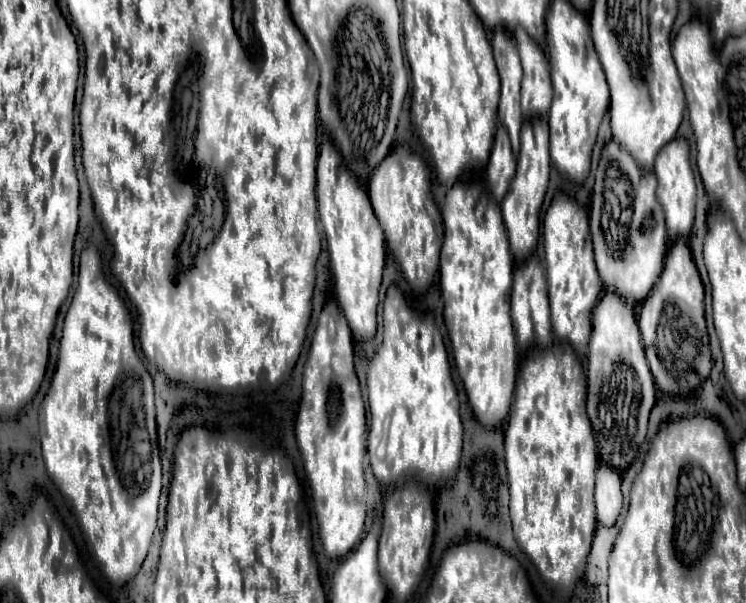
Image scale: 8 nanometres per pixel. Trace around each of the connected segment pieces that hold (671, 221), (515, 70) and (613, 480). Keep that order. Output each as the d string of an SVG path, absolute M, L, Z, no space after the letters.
M675 138L671 140L655 158L655 176L659 180L659 188L657 188L657 196L659 202L665 208L665 218L667 218L667 232L669 238L687 238L693 226L693 216L695 216L695 176L693 176L693 168L691 168L691 148L689 142L685 138Z
M495 30L491 36L497 70L501 76L501 100L499 120L507 128L513 144L513 152L519 152L519 130L521 130L521 62L513 38L507 38L503 30Z
M599 466L597 470L597 486L595 486L595 504L597 504L597 520L603 526L613 526L621 512L621 476L611 470L611 466Z

